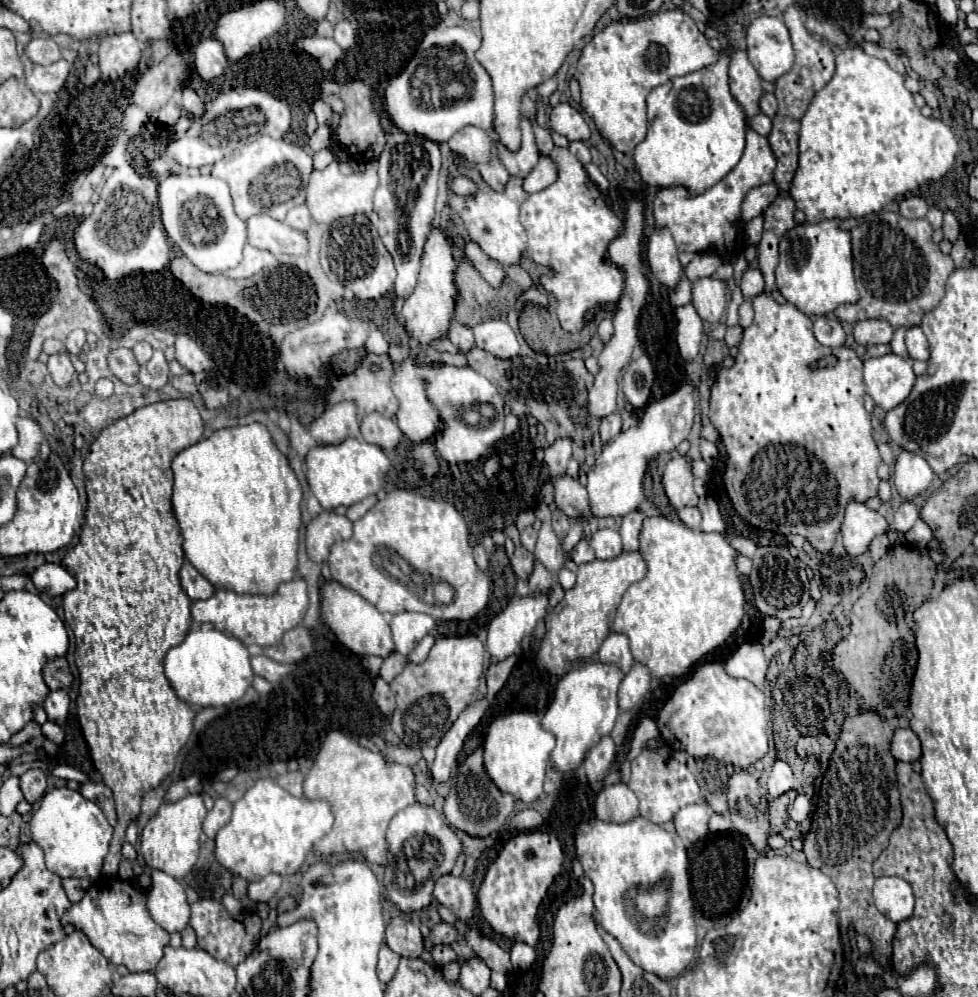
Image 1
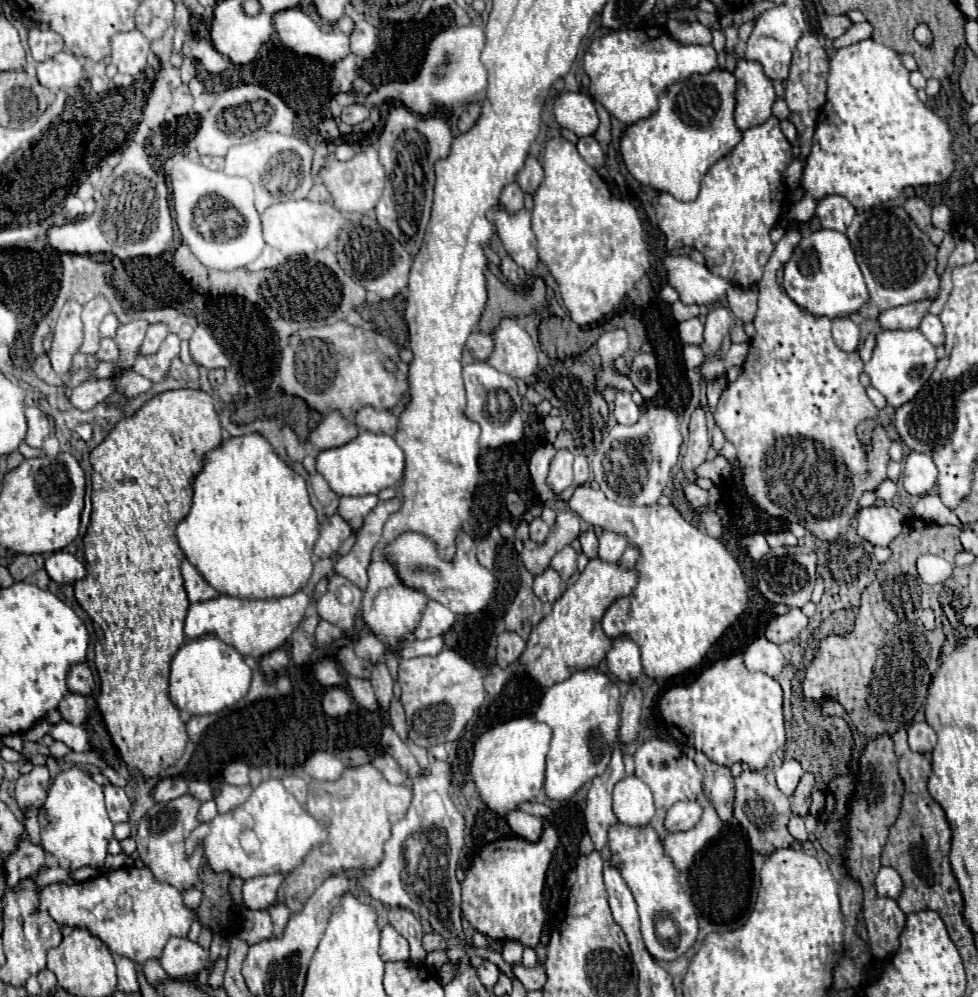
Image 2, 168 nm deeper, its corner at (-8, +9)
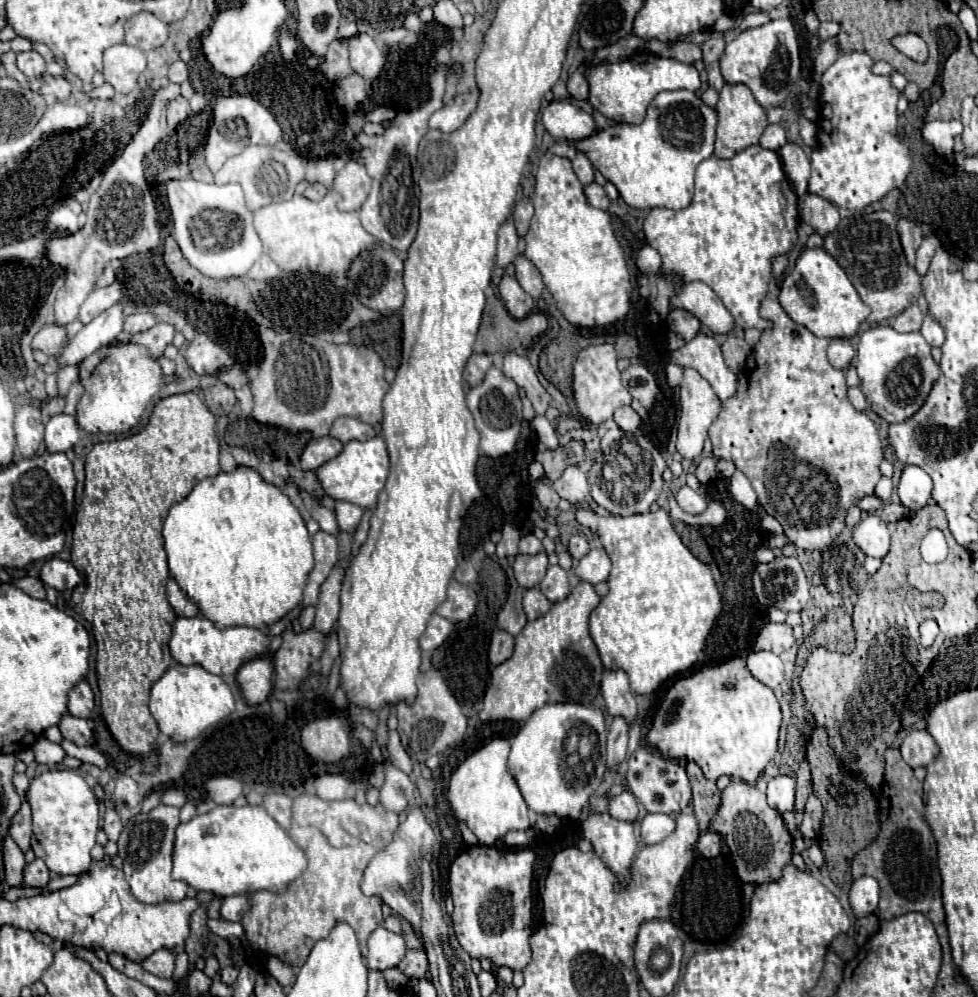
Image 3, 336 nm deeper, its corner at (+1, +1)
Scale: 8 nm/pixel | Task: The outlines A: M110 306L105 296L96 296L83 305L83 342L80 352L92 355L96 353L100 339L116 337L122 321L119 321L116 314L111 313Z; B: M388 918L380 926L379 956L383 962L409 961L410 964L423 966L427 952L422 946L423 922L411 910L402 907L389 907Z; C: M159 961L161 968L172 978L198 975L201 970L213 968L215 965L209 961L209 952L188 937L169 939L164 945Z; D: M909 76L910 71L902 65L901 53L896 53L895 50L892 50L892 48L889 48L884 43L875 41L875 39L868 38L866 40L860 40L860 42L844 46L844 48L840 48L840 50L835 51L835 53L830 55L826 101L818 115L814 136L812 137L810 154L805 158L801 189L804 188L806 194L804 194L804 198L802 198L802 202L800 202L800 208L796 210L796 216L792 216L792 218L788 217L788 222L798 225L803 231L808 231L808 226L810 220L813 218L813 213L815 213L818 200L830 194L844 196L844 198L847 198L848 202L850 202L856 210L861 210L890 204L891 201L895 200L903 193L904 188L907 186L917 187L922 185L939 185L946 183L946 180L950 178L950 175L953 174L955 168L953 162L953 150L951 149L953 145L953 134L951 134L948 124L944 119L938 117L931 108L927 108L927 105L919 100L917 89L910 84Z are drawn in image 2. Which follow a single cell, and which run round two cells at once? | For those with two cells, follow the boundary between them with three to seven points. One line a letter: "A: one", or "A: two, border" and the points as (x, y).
A: two, border (110, 313), (99, 323), (98, 335), (101, 338)
B: two, border (385, 922), (388, 922), (408, 942), (409, 960)
C: one
D: one

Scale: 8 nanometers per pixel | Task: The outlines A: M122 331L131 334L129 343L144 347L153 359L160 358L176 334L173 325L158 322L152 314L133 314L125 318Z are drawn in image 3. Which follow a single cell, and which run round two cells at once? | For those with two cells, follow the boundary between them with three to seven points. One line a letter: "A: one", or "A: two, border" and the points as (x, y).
A: two, border (158, 322), (143, 331), (138, 331), (131, 335)

